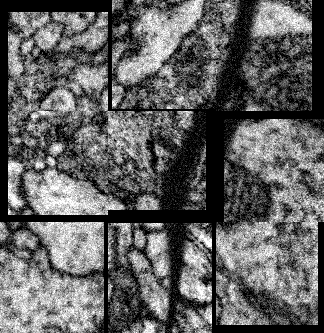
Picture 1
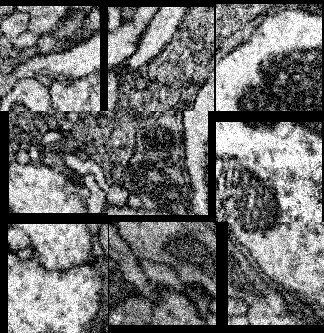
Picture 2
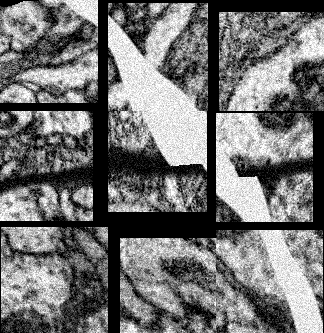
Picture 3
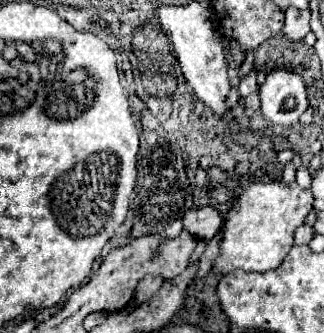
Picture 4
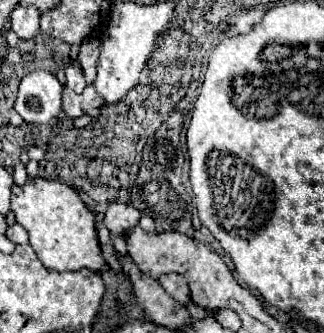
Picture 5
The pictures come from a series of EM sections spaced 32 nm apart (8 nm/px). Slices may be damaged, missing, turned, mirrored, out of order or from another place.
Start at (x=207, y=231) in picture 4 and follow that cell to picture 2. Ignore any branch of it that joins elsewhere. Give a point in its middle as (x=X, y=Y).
(x=116, y=196)

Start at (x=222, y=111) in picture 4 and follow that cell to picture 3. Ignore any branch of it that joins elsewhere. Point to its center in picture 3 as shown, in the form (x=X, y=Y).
(x=152, y=40)

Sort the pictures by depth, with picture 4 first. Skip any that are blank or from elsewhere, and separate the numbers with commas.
4, 5, 1, 3, 2

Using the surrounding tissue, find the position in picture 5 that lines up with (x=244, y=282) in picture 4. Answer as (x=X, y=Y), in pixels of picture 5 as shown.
(x=79, y=282)

